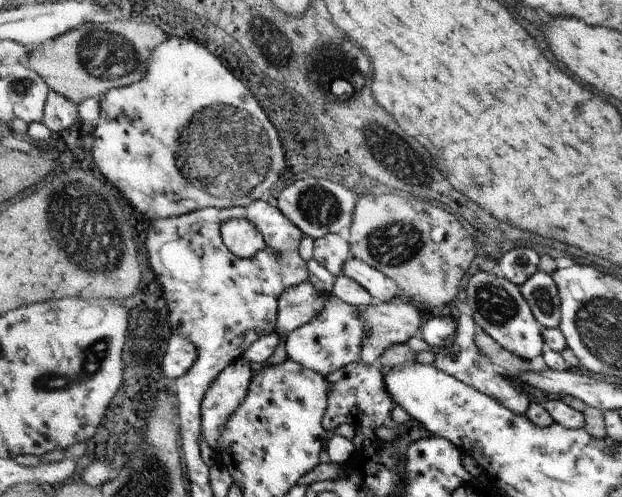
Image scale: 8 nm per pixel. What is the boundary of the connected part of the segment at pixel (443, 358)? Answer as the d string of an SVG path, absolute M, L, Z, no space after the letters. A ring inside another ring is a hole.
M454 303L459 310L459 319L457 321L457 333L454 337L453 346L450 349L438 351L435 354L435 362L433 365L437 368L465 382L467 385L476 387L481 393L491 396L493 399L500 401L505 407L514 411L516 414L525 414L525 410L529 407L528 395L520 390L516 390L512 386L512 382L508 380L508 375L497 369L495 364L487 359L475 343L475 320L468 304Z

